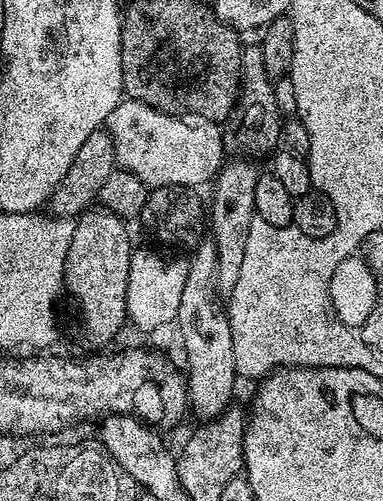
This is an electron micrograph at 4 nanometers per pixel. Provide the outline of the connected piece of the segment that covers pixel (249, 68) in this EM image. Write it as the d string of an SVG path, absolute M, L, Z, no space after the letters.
M250 46L242 49L242 79L238 89L238 102L234 111L226 117L224 123L221 125L222 129L222 146L223 149L231 157L234 158L259 158L258 156L269 157L271 153L279 147L282 139L282 121L284 119L283 113L278 113L278 96L274 93L276 88L275 81L268 78L268 74L264 70L264 54L261 47Z

